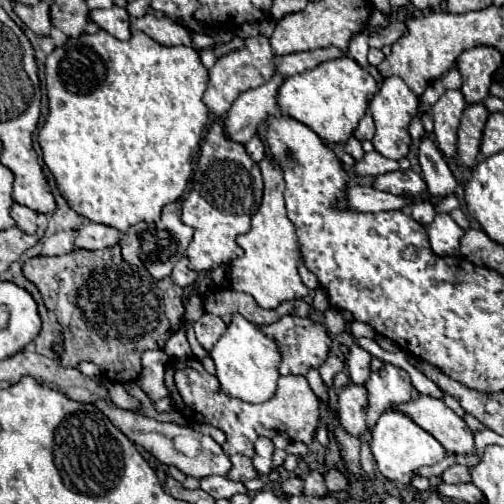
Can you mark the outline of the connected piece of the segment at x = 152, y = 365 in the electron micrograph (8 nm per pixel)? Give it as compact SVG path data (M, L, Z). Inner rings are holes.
M162 349L142 353L142 373L138 377L138 383L142 391L148 395L148 399L152 401L168 397L168 387L164 385L166 361L168 361L168 355Z

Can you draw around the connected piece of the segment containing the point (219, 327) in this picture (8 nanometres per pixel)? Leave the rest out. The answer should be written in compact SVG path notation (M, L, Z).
M204 313L196 323L194 323L194 333L200 345L210 351L214 343L220 339L220 335L226 331L226 325L220 317L214 317L212 313Z

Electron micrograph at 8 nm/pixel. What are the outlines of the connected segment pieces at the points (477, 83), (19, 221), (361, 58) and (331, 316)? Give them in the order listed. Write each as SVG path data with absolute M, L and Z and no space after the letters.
M472 47L458 57L458 71L462 75L462 95L468 103L480 103L488 97L492 73L500 67L502 55L494 47Z
M14 203L12 207L12 217L16 221L16 227L22 229L24 233L36 233L36 213L24 205L18 205Z
M358 33L358 35L354 35L352 37L352 41L350 41L350 47L348 47L348 55L352 57L352 59L356 59L364 69L368 69L370 65L368 65L368 61L366 61L366 55L368 55L368 33Z
M328 309L324 313L324 325L330 331L330 335L340 335L346 329L346 323L342 319L342 313L340 311L334 311L334 309Z

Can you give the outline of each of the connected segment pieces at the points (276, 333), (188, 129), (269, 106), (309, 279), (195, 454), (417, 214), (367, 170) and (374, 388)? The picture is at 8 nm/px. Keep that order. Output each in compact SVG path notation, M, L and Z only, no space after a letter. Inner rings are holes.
M284 315L282 319L278 319L272 325L262 325L260 327L262 333L274 337L280 345L282 351L282 363L280 363L280 375L306 375L312 367L320 367L322 361L326 361L330 347L332 347L332 339L328 337L324 325L316 323L310 317L296 317L296 315Z
M136 29L132 31L132 37L128 41L120 41L106 31L98 31L94 35L82 35L82 37L68 39L68 43L54 49L46 57L46 87L48 87L50 115L48 115L42 131L38 133L38 143L44 153L44 163L56 175L58 187L60 187L62 195L66 197L68 205L76 213L84 215L88 221L112 225L122 233L140 221L156 223L160 219L162 207L182 197L182 193L188 185L188 179L192 175L192 155L200 147L200 139L208 125L208 113L210 113L208 107L202 103L202 93L206 91L206 85L208 85L208 71L200 63L200 55L194 47L186 47L186 45L168 47L168 45L156 43L154 39L150 39L148 35L144 35L142 31L136 31Z
M276 73L264 85L248 89L236 99L236 103L224 117L226 137L236 143L248 143L258 133L258 127L264 123L264 119L278 109L276 95L282 79L284 77Z
M302 257L299 258L299 273L302 275L302 281L304 281L304 285L308 287L308 289L316 289L318 287L318 279L314 277L314 273L310 273L306 267L304 267L304 262Z
M94 401L94 405L98 409L102 409L110 417L110 421L128 439L132 439L136 445L142 445L146 451L150 451L162 463L178 467L184 475L202 479L202 477L208 477L208 475L226 475L232 467L228 455L222 451L222 447L210 435L198 433L192 427L182 427L182 425L176 425L176 423L160 423L156 419L150 419L150 417L144 417L144 415L138 415L138 413L116 409L116 407L112 407L104 401Z
M416 201L412 205L412 217L414 221L418 221L420 225L430 225L430 221L434 221L434 205L430 205L430 201Z
M376 151L366 153L364 159L356 161L356 165L354 165L354 173L356 175L374 175L374 177L390 173L390 171L396 171L396 169L400 169L398 161L390 161L390 159L382 157Z
M382 365L380 371L370 373L366 381L368 391L368 411L366 411L366 425L372 429L378 417L396 405L408 403L412 393L410 375L396 365Z

